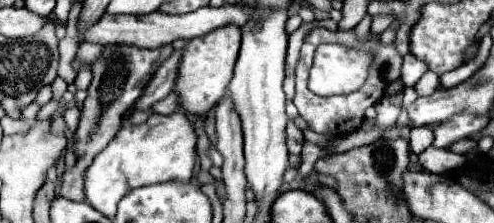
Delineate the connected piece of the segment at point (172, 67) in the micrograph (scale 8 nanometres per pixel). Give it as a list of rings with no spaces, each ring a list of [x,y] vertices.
[[[176,50],[160,68],[158,68],[158,74],[152,76],[150,84],[146,86],[142,98],[136,102],[136,108],[150,108],[154,102],[166,98],[170,92],[172,92],[172,84],[174,84],[174,78],[176,78],[176,72],[178,72],[178,60],[180,60],[182,52]]]

